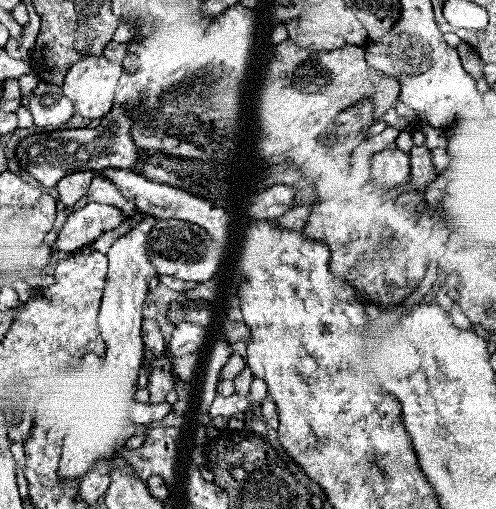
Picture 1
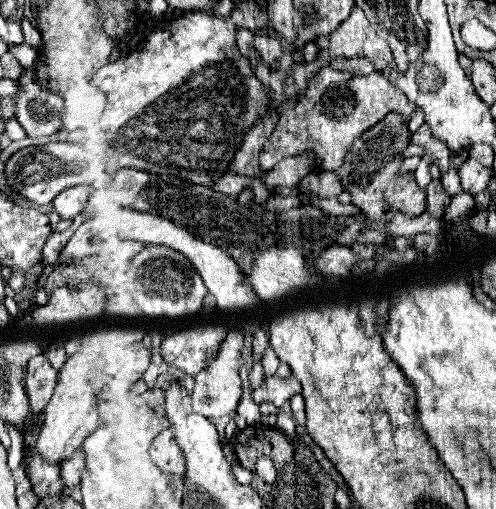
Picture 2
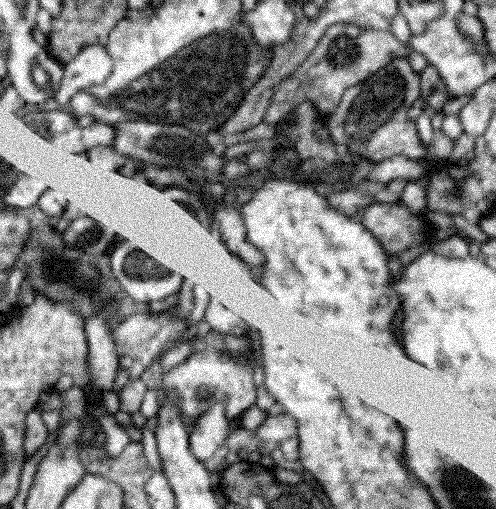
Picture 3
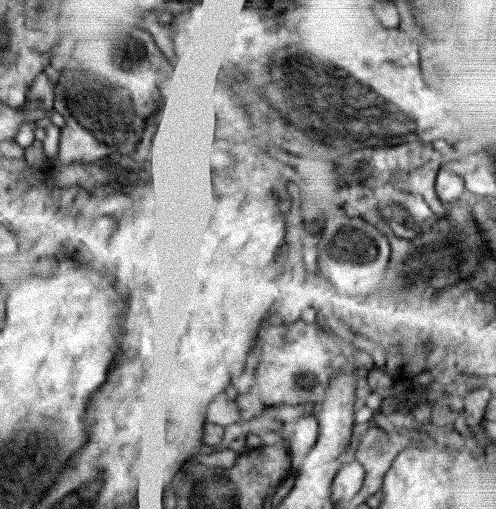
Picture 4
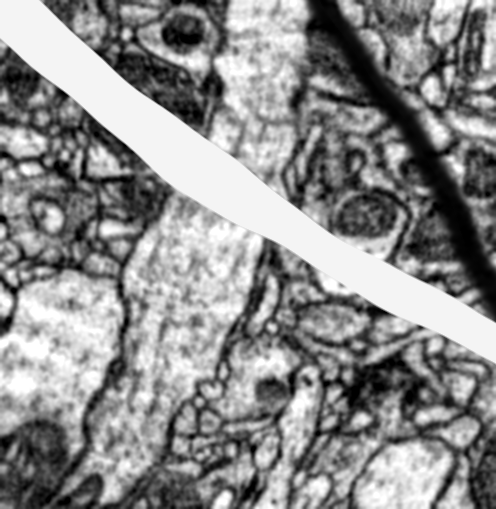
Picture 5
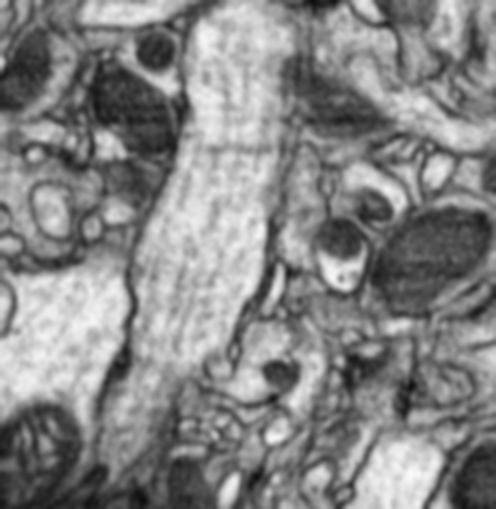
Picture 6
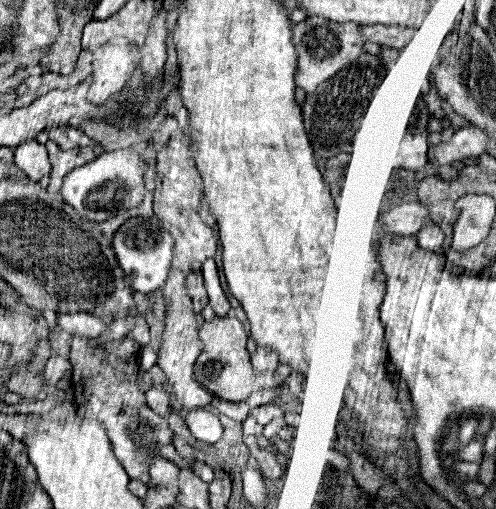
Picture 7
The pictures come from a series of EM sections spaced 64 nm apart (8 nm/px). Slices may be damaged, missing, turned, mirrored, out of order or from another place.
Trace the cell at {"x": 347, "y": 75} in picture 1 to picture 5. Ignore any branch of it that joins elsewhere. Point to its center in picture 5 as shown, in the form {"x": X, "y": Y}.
{"x": 183, "y": 37}

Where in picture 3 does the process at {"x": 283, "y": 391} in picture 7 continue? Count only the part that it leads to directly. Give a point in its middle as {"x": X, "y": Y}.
{"x": 253, "y": 417}

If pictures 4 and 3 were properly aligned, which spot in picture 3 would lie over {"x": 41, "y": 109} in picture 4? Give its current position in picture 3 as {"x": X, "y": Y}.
{"x": 432, "y": 99}

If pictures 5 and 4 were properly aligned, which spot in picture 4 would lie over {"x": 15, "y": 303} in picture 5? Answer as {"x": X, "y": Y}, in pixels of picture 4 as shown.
{"x": 8, "y": 302}

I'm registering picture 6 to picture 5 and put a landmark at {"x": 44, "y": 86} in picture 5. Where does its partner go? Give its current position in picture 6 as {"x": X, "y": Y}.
{"x": 53, "y": 71}

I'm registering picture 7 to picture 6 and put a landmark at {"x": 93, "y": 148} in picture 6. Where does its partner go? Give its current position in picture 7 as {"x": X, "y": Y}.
{"x": 427, "y": 157}

